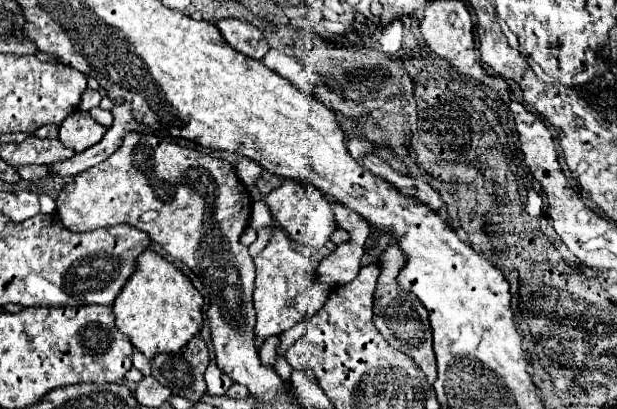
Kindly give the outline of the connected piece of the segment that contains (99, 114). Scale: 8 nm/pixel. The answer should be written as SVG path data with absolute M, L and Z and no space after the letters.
M95 107L95 109L91 109L89 113L91 113L91 117L93 117L97 123L101 123L103 127L111 127L111 123L113 123L111 111L105 111L105 109L101 109L101 107Z

